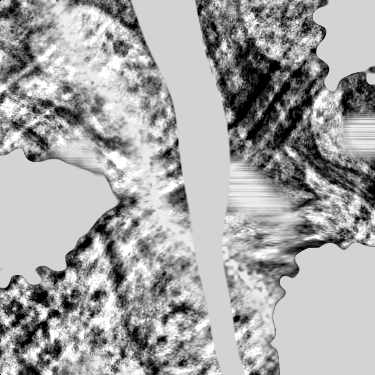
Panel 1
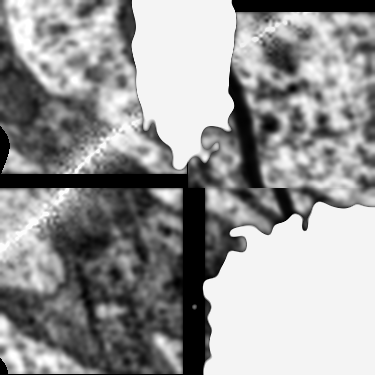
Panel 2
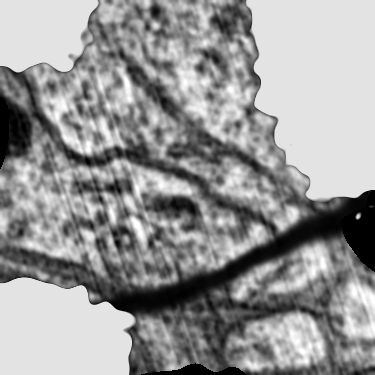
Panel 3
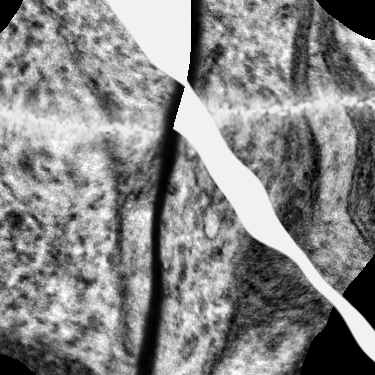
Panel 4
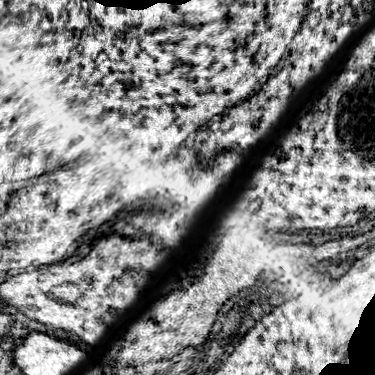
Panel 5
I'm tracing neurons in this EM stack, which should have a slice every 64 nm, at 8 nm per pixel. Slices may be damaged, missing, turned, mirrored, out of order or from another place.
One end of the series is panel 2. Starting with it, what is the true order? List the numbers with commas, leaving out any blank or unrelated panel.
2, 1, 5, 4, 3

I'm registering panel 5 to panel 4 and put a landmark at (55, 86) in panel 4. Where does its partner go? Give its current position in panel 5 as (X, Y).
(273, 28)

